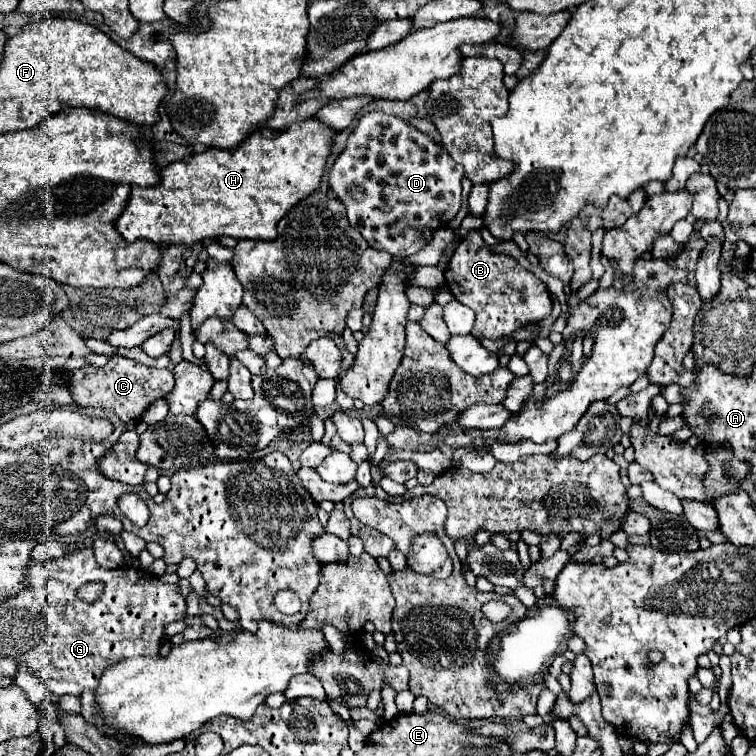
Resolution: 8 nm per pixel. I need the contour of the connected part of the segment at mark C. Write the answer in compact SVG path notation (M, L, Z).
M111 357L103 369L81 367L69 371L65 377L65 387L73 395L79 407L95 407L113 411L123 423L135 423L141 419L143 411L157 399L167 397L173 385L173 373L169 369L155 369L141 365L125 357Z

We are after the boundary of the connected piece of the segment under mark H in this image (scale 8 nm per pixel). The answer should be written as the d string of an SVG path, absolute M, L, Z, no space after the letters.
M307 119L299 125L291 125L291 129L287 129L287 133L263 133L263 129L251 133L247 137L247 141L243 141L243 145L235 147L235 149L215 149L209 147L203 153L195 153L195 157L185 157L183 161L175 161L167 167L163 167L159 171L159 183L153 187L131 187L131 195L129 201L123 209L123 213L115 219L115 229L119 231L119 235L127 241L133 243L135 239L147 239L151 243L157 245L193 245L193 243L201 243L205 239L213 239L213 237L235 237L235 239L257 239L257 241L273 241L277 237L277 223L283 217L283 213L287 213L287 209L291 209L291 205L295 205L299 199L307 197L313 193L313 189L319 187L321 177L323 177L323 169L325 169L325 161L331 153L331 141L333 141L335 133L327 133L327 129L323 129L323 125L315 125L315 121Z

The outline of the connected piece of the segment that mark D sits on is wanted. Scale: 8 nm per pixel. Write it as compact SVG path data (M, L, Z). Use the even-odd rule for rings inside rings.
M371 111L361 115L347 139L343 153L335 159L329 171L329 187L345 205L349 225L359 229L371 249L387 251L393 257L409 257L433 239L433 231L447 227L447 223L457 215L463 203L463 177L463 167L451 161L451 155L429 135L395 115Z

